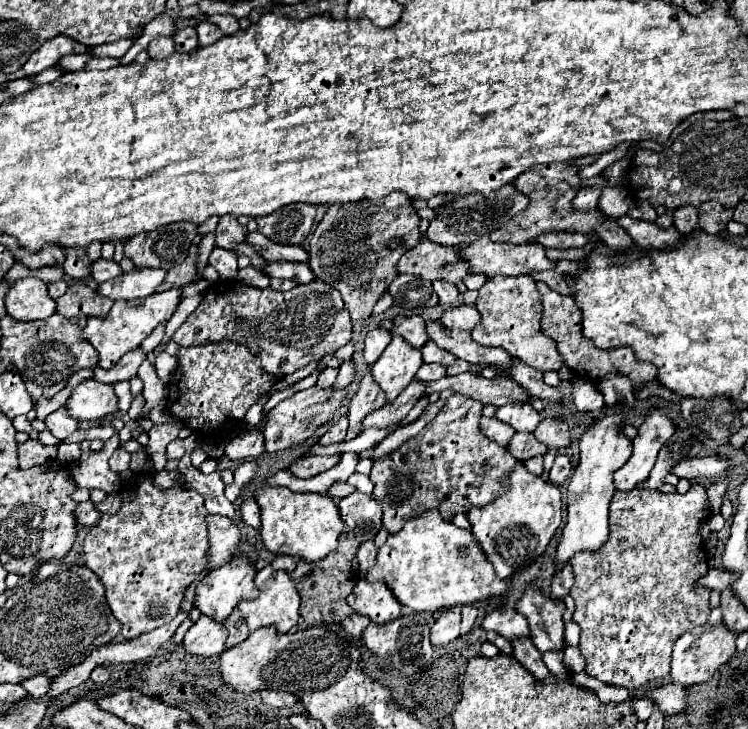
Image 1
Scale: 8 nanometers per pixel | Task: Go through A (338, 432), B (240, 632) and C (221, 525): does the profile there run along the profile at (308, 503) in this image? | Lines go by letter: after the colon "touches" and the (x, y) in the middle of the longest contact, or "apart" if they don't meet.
A: apart
B: apart
C: apart

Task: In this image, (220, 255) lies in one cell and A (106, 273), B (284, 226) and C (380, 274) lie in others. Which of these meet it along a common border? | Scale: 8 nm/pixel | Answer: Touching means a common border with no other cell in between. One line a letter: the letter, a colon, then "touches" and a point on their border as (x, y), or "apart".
A: apart
B: apart
C: apart

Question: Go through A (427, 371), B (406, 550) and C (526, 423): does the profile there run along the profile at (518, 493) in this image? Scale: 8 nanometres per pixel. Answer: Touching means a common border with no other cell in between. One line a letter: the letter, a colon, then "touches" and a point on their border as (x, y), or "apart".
A: apart
B: touches (487, 557)
C: apart

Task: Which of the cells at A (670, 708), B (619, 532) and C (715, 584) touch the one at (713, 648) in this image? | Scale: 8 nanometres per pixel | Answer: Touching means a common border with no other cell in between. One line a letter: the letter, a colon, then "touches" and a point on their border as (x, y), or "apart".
A: touches (679, 684)
B: touches (675, 643)
C: apart

